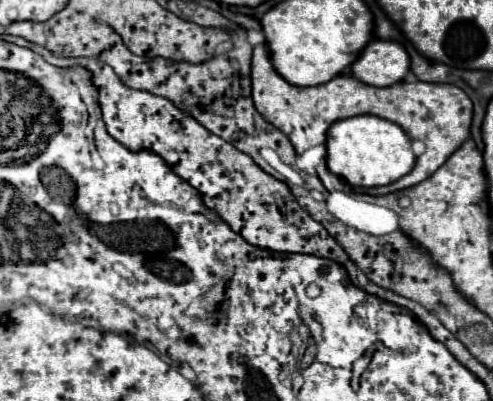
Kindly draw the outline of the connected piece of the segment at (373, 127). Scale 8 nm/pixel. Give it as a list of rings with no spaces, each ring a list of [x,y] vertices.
[[[352,116],[334,122],[326,134],[326,164],[328,170],[350,186],[384,186],[414,168],[416,156],[410,150],[410,138],[406,132],[384,118],[378,116]]]

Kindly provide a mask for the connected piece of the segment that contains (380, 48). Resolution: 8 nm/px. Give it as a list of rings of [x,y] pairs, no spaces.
[[[372,40],[350,66],[352,76],[370,86],[392,86],[408,74],[408,54],[396,42]]]

